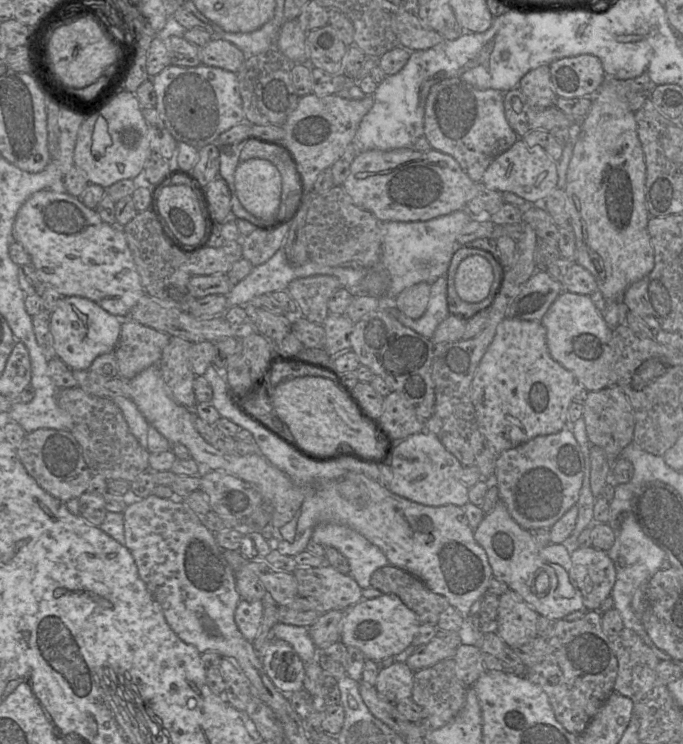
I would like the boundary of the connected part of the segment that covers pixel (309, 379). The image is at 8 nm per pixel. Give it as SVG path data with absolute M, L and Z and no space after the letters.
M305 375L280 381L273 388L272 405L294 440L313 453L337 452L344 442L367 456L379 456L383 451L375 428L361 416L354 402L337 383L328 378Z

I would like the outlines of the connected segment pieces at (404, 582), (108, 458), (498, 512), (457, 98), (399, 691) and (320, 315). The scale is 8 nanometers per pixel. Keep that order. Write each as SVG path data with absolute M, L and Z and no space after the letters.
M392 565L373 572L370 588L395 594L416 614L420 623L433 626L437 626L440 614L450 606L444 596L431 591L418 577Z
M79 387L61 388L57 403L74 421L71 433L80 445L83 459L92 475L102 476L108 481L132 482L138 475L150 470L150 453L130 432L121 410L110 398L89 394Z
M500 498L493 511L485 514L479 526L474 530L474 538L487 554L493 577L505 582L511 591L516 592L539 615L552 620L565 620L568 614L584 608L583 596L573 578L571 553L563 544L551 543L539 547L530 532L512 518Z
M447 78L431 86L424 103L424 133L431 148L452 156L470 179L480 184L491 162L519 138L506 120L503 94Z
M395 662L380 669L374 686L376 691L390 702L411 698L414 672L405 664Z
M314 275L293 280L287 291L301 308L303 317L322 325L330 314L328 301L341 287L335 276Z

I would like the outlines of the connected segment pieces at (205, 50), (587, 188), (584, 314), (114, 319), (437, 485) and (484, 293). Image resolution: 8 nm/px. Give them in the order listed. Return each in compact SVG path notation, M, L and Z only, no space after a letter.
M211 40L200 48L201 63L237 73L246 60L244 53L225 40Z
M647 75L627 80L606 76L596 93L586 96L591 97L591 107L581 120L580 133L573 143L566 172L563 190L567 196L566 210L570 216L570 225L575 233L576 263L593 275L598 291L607 302L622 302L628 287L645 277L654 267L654 251L647 230L651 216L645 204L646 164L627 95L630 91L642 89L652 92L656 86Z
M563 291L540 322L546 329L546 342L551 357L569 370L575 376L577 383L584 386L588 391L599 391L617 385L619 357L618 351L615 351L616 337L606 324L603 314L592 302L590 295Z
M65 296L50 314L54 356L71 370L88 370L96 357L114 352L119 340L122 320L95 302L78 296Z
M422 431L397 441L389 464L392 479L387 488L397 496L433 507L448 504L463 507L469 502L469 488L461 481L463 465L434 434Z
M479 255L463 259L457 267L454 284L458 296L467 303L481 302L488 297L494 280L490 262Z

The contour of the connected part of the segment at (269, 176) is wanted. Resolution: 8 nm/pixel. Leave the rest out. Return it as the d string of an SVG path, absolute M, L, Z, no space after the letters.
M249 159L241 161L235 171L234 186L236 195L243 206L253 216L272 221L271 225L280 224L290 213L289 196L284 210L280 210L282 177L277 167L266 159Z

